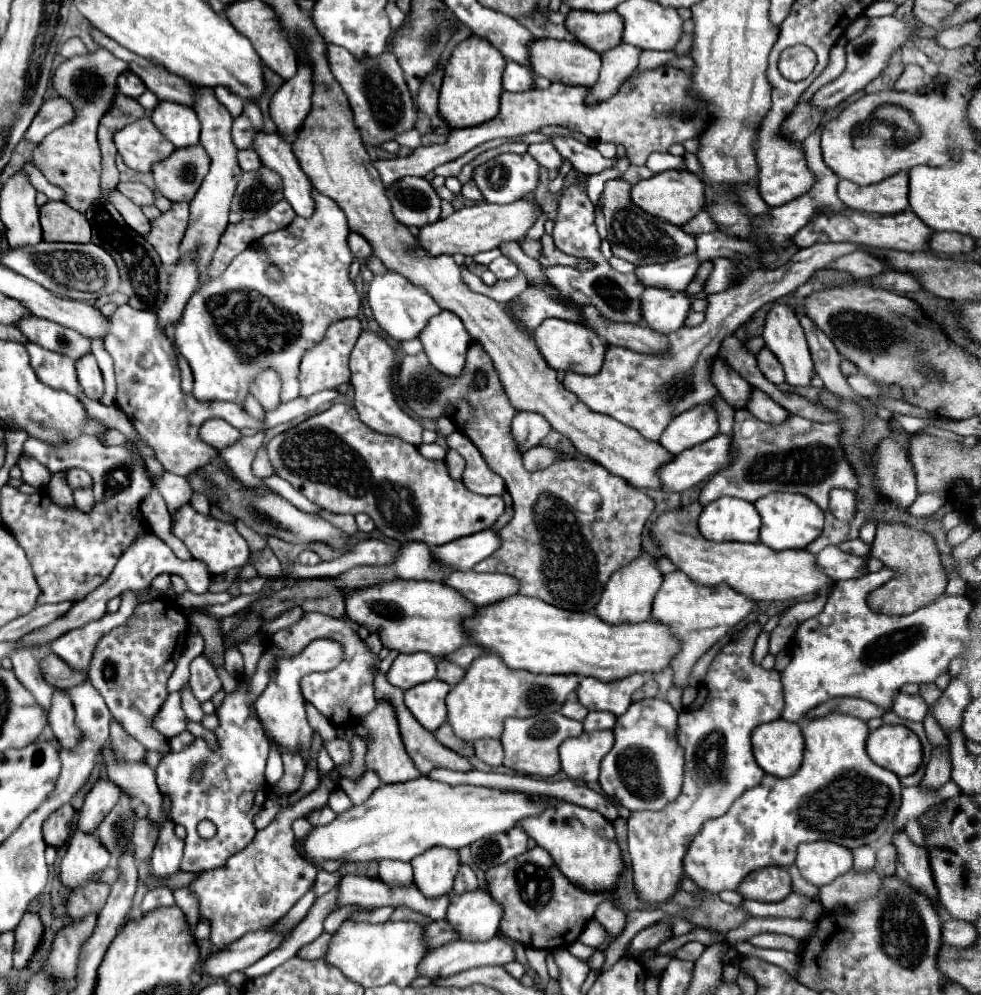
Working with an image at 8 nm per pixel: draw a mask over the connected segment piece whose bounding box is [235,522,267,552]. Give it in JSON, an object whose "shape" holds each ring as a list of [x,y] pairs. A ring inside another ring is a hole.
{"shape":[[[237,522],[235,526],[237,526],[237,530],[243,534],[243,538],[247,540],[247,544],[251,546],[251,552],[255,552],[255,550],[261,550],[261,548],[265,548],[265,546],[267,546],[265,538],[261,538],[257,532],[253,532],[251,528],[247,528],[243,522]]]}

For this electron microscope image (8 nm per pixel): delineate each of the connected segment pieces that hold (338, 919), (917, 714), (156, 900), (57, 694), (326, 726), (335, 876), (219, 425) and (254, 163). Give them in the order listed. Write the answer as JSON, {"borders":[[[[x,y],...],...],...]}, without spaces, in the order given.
{"borders":[[[[343,908],[343,910],[337,910],[337,912],[329,914],[329,916],[325,918],[325,922],[323,922],[323,926],[325,926],[325,932],[333,934],[333,932],[339,928],[339,924],[343,922],[343,918],[347,918],[349,914],[353,914],[355,910],[359,910],[359,908]]],[[[903,692],[897,694],[897,700],[893,702],[893,708],[891,708],[897,716],[905,718],[905,720],[911,720],[911,722],[923,722],[925,716],[927,716],[927,710],[929,706],[925,704],[925,700],[921,696],[907,696]]],[[[153,888],[145,894],[143,902],[141,902],[141,910],[143,914],[149,914],[157,908],[171,908],[175,906],[175,900],[173,900],[173,892],[171,888]]],[[[53,686],[49,724],[63,748],[71,748],[79,740],[79,732],[73,724],[73,718],[75,718],[75,708],[73,708],[71,698],[67,696],[67,690]]],[[[306,702],[307,719],[310,726],[320,734],[322,740],[333,740],[337,737],[336,727],[329,722],[313,705]]],[[[319,870],[319,872],[317,872],[317,880],[315,880],[317,896],[327,894],[327,892],[329,892],[329,888],[333,890],[341,880],[343,880],[341,872],[325,872],[325,870]]],[[[211,418],[201,424],[199,438],[215,450],[223,450],[223,448],[237,444],[243,438],[243,434],[237,428],[233,428],[229,422],[219,420],[219,418]]],[[[239,150],[237,158],[239,158],[239,166],[241,166],[241,170],[245,170],[245,172],[247,172],[247,170],[257,170],[257,168],[263,166],[255,150]]]]}

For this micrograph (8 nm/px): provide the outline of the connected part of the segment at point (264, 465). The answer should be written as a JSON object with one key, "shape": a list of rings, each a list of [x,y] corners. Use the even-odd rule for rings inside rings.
{"shape":[[[259,448],[257,456],[255,456],[255,460],[253,460],[253,474],[259,476],[259,478],[267,478],[267,476],[271,476],[273,472],[275,472],[275,470],[273,470],[269,458],[267,458],[265,448]]]}

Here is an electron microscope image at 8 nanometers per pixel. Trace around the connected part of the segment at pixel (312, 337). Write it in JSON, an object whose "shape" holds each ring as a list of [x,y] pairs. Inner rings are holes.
{"shape":[[[313,188],[311,196],[315,200],[315,214],[311,218],[297,218],[293,226],[265,234],[263,240],[257,240],[257,248],[253,244],[237,254],[219,278],[213,278],[189,298],[175,330],[175,346],[187,358],[193,370],[195,400],[233,402],[243,406],[245,398],[249,396],[249,386],[265,368],[271,368],[279,374],[283,384],[283,400],[297,398],[299,364],[303,354],[321,344],[331,324],[345,318],[355,318],[359,314],[361,298],[355,290],[353,280],[349,278],[353,254],[347,246],[347,218],[343,210],[317,188]],[[269,268],[277,268],[281,272],[279,282],[267,278]]]}

